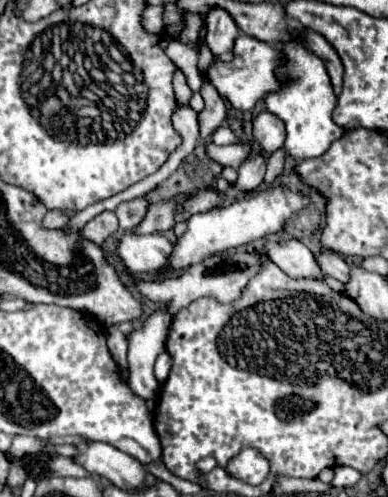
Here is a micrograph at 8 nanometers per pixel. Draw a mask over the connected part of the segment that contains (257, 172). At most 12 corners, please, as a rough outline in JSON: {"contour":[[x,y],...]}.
{"contour":[[251,155],[239,169],[235,189],[253,193],[263,183],[265,157]]}

